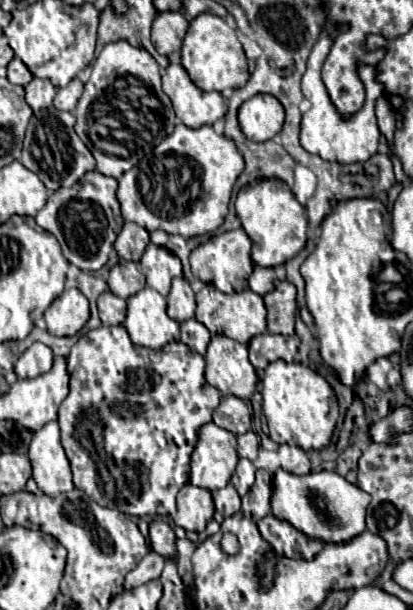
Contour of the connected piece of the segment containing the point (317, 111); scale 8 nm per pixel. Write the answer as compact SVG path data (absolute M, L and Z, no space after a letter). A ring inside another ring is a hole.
M321 34L317 44L313 46L313 52L307 60L307 70L305 70L303 80L301 80L301 90L303 90L303 94L309 102L309 110L303 114L303 120L301 120L301 146L311 154L321 156L323 160L335 160L335 162L341 162L341 164L367 162L379 150L381 132L379 132L377 116L375 116L375 100L383 94L385 86L381 86L381 82L377 82L377 70L373 70L371 66L359 68L359 76L361 76L365 90L367 90L365 106L355 116L351 116L349 120L341 120L341 116L335 110L335 106L331 104L327 88L321 80L321 66L325 62L327 54L329 54L331 42L333 42L331 36Z

